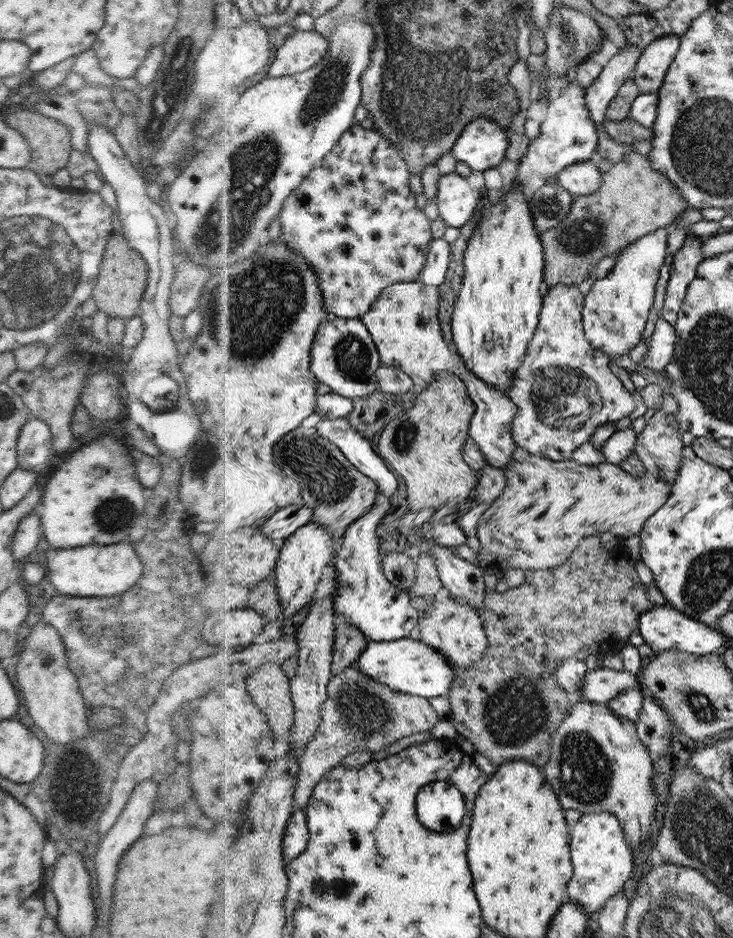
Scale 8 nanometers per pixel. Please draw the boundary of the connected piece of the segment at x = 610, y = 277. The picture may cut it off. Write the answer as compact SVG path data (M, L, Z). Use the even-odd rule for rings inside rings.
M666 228L655 230L638 241L626 245L615 255L616 264L602 280L596 280L583 307L583 330L591 346L603 350L612 362L642 340L648 314L654 306L654 288L660 278L660 268L667 262Z

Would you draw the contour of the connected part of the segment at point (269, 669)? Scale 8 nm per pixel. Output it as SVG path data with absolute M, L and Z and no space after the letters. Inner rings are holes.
M268 662L245 681L250 694L264 714L268 714L278 740L290 739L296 726L297 706L292 692L294 679L284 672L282 662Z

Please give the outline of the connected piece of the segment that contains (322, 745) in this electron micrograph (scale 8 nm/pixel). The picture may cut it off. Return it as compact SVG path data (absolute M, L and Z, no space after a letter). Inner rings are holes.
M348 665L344 673L334 674L329 684L330 696L324 703L320 732L301 758L302 773L296 790L296 807L304 810L311 805L316 788L338 765L360 750L386 751L398 740L431 731L443 716L429 698L398 692L391 686L364 673L360 666Z

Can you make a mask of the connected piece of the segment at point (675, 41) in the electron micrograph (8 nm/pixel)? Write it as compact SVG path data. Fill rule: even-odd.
M680 35L662 36L646 46L632 73L640 94L657 93L662 88L679 46Z

